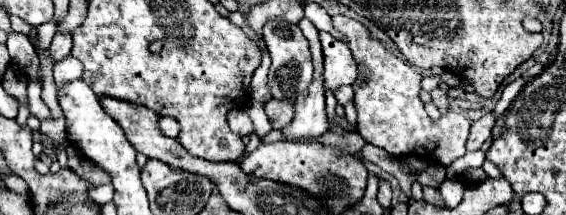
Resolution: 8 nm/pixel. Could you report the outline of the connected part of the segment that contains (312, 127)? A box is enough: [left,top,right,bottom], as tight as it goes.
[282,18,328,140]

